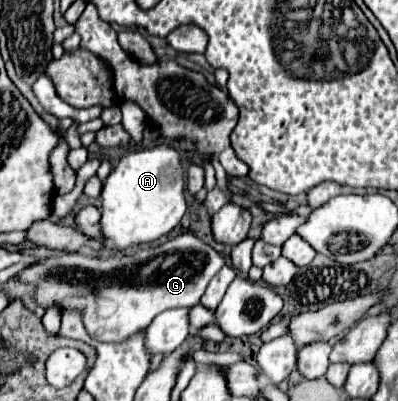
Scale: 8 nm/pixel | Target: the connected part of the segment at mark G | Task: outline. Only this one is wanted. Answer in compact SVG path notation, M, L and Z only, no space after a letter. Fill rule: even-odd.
M181 234L165 244L159 244L151 250L143 248L135 254L115 254L115 256L83 256L83 254L63 254L57 258L45 258L35 266L29 266L21 272L21 280L35 286L37 302L47 308L57 304L61 308L81 308L83 324L89 334L103 342L121 342L137 330L149 326L157 314L177 306L197 306L211 278L225 266L225 258L205 244L195 234Z

